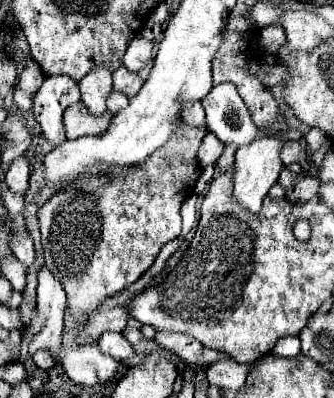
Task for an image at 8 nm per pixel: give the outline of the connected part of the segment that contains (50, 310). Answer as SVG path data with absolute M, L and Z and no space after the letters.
M41 267L37 275L37 311L45 317L45 329L35 335L29 343L29 357L35 351L47 347L57 351L61 347L61 331L63 331L63 311L65 311L65 291L63 285L49 273L47 267Z

